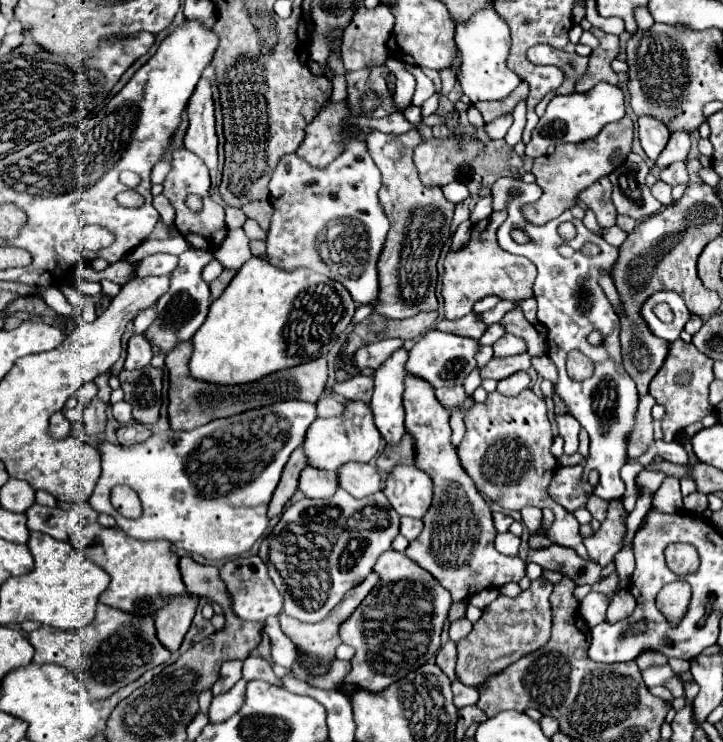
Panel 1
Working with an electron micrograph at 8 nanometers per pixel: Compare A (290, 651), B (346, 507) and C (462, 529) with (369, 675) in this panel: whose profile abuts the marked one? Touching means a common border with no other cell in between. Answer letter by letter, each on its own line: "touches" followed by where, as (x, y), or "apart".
A: apart
B: touches (378, 556)
C: touches (433, 577)

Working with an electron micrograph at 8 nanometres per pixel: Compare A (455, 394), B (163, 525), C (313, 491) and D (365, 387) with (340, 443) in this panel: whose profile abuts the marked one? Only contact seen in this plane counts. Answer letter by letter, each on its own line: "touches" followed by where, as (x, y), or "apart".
A: apart
B: touches (306, 431)
C: touches (320, 470)
D: touches (357, 400)

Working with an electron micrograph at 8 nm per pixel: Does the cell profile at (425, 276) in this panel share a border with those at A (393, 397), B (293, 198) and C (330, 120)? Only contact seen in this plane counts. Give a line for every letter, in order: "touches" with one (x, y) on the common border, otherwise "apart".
A: apart
B: touches (385, 214)
C: touches (387, 132)

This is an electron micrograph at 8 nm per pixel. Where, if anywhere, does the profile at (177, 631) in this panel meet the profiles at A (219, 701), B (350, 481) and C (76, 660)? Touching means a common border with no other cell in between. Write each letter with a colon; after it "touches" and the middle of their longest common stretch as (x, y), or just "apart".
A: apart
B: apart
C: touches (158, 638)

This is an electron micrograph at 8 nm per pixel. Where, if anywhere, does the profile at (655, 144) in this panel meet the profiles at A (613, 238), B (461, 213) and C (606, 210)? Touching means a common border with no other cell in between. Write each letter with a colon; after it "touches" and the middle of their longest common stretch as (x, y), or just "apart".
A: apart
B: apart
C: apart

